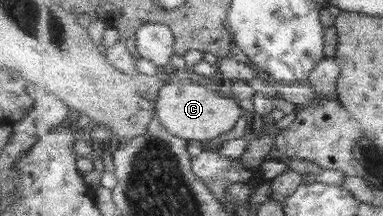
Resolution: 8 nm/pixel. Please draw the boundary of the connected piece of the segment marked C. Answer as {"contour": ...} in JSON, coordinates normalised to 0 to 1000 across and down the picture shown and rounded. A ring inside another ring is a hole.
{"contour":[[[465,329],[457,370],[428,384],[407,472],[405,546],[431,579],[441,616],[452,616],[467,639],[483,639],[483,653],[556,648],[577,620],[608,602],[629,537],[648,537],[616,458],[587,449],[569,421],[535,407],[530,380],[533,370],[514,356],[501,329]]]}

